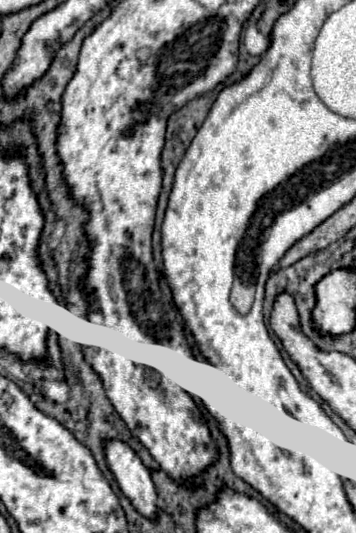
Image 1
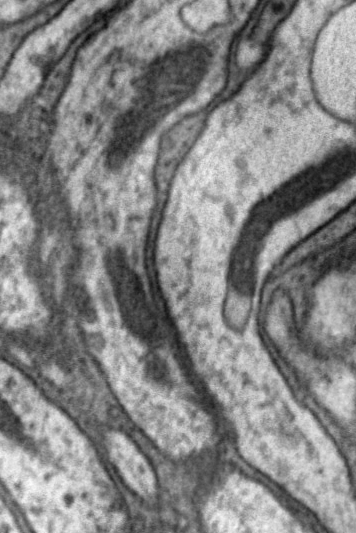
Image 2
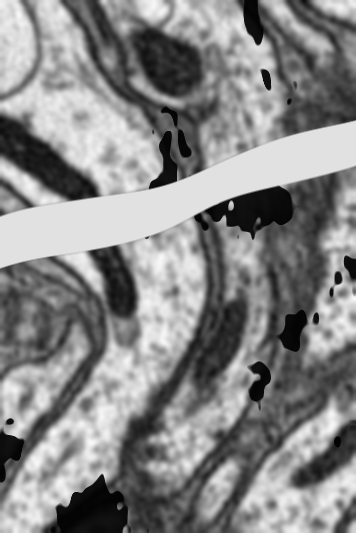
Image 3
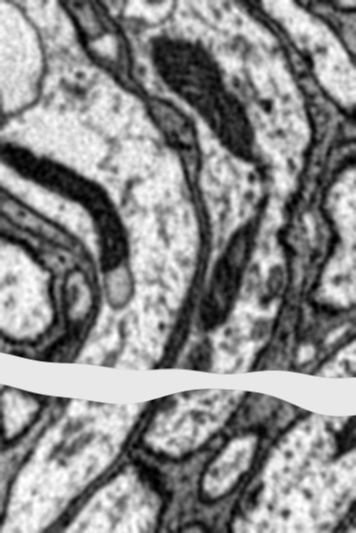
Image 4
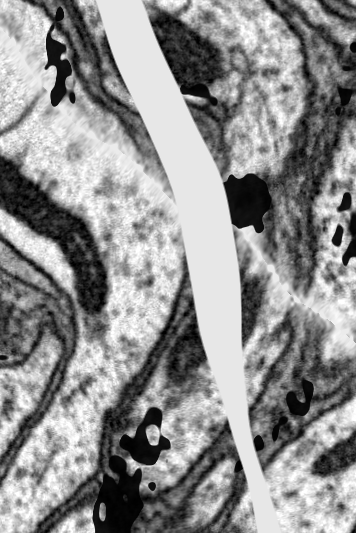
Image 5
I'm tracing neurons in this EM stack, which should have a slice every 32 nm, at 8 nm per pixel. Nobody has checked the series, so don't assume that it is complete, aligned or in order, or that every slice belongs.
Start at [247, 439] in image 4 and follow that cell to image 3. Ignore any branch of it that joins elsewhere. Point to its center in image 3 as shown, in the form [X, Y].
[220, 487]

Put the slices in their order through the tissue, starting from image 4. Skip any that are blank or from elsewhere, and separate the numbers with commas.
4, 2, 1, 3, 5

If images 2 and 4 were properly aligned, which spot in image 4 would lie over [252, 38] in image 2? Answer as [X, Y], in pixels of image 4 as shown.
[103, 34]

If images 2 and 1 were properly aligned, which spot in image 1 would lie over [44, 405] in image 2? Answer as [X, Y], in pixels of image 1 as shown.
[38, 417]

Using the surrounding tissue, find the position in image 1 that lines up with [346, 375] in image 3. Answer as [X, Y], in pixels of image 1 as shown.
[6, 379]

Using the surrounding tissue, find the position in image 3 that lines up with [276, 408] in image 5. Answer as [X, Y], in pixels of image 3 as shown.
[259, 420]

